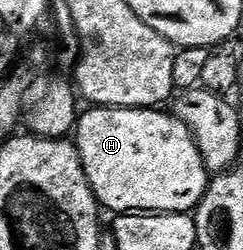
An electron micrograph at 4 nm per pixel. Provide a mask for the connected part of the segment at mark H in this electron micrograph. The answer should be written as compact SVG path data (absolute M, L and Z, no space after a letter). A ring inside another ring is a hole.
M90 108L76 123L76 145L88 184L99 207L113 212L157 212L185 214L200 204L211 180L204 160L194 143L194 132L173 113L162 108Z

